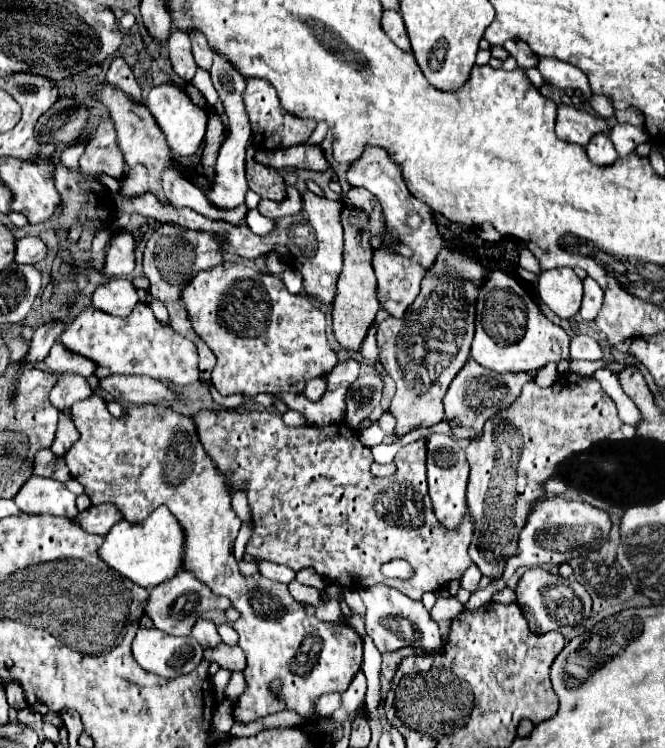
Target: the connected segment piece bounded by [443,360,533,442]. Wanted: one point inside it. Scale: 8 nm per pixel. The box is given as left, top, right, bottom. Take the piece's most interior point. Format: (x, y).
(475, 394)

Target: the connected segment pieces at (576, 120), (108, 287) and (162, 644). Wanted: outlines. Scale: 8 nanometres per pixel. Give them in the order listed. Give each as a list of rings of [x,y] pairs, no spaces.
[[[557,104],[555,134],[559,136],[559,140],[587,146],[591,136],[595,132],[601,132],[601,130],[609,130],[609,126],[599,116],[583,112],[583,110],[575,108],[575,106]]]
[[[127,278],[109,280],[107,284],[97,286],[97,290],[93,292],[93,306],[101,312],[107,312],[119,318],[129,316],[137,302],[139,302],[137,290],[133,282],[129,282]]]
[[[139,628],[133,656],[147,672],[177,678],[193,672],[203,658],[203,648],[191,636],[177,638],[157,628]]]

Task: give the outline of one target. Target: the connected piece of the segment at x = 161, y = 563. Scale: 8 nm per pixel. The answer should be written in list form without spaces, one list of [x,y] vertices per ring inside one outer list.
[[[157,508],[147,520],[139,524],[131,524],[127,520],[117,522],[109,534],[105,536],[103,546],[99,548],[99,556],[115,568],[125,578],[133,580],[143,588],[153,588],[165,580],[171,580],[183,568],[185,554],[185,532],[179,520],[167,510]]]

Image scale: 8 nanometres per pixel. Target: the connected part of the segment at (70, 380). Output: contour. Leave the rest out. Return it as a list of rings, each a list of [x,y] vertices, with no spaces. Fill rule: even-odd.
[[[61,372],[57,374],[57,384],[51,390],[51,404],[69,416],[69,408],[77,400],[89,398],[93,392],[87,384],[87,380],[73,372]]]

